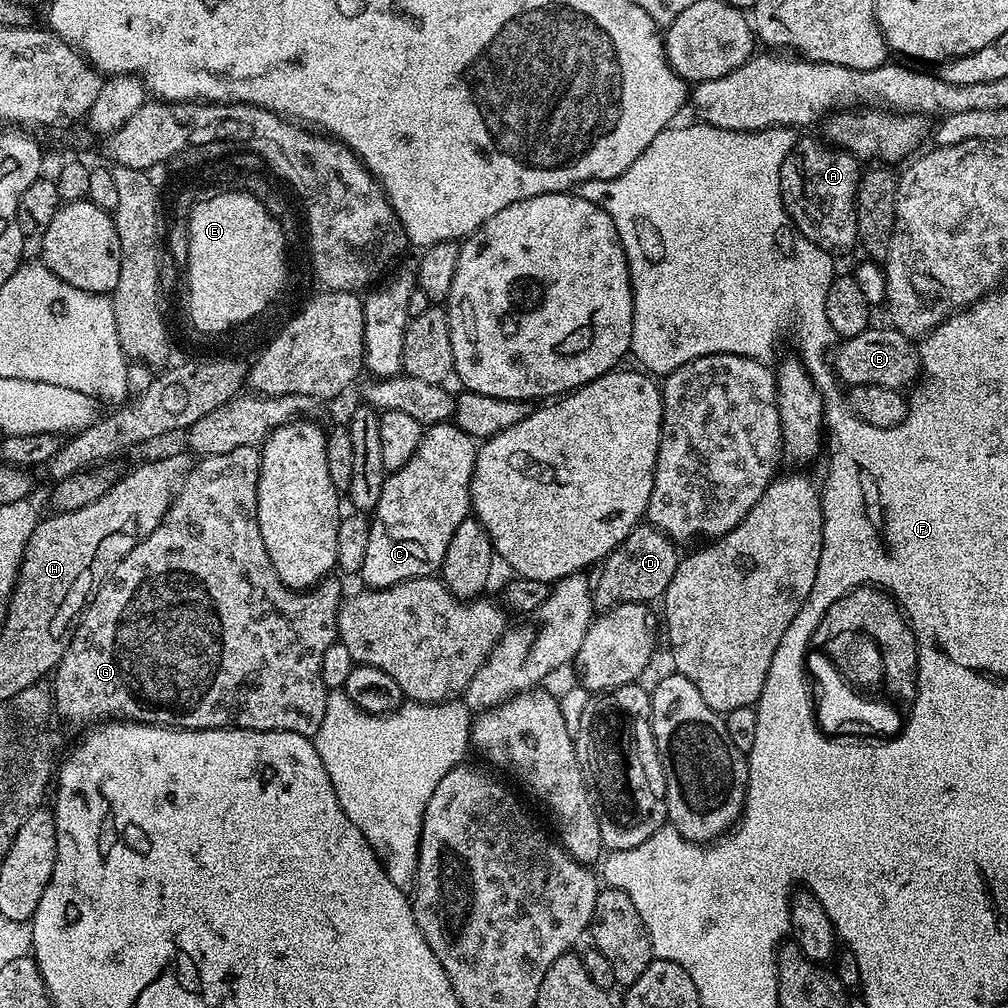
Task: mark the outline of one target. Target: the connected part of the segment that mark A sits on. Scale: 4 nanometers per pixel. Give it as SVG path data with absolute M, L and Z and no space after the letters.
M801 139L786 154L780 171L780 193L797 233L814 242L814 246L839 254L855 249L858 244L856 193L860 190L862 164L849 152L820 144Z

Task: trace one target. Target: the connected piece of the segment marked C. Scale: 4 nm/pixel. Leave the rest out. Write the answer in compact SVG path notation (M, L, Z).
M445 422L425 427L422 442L406 466L397 472L385 475L382 494L374 510L374 520L368 530L366 562L362 562L359 579L365 580L368 588L389 588L403 580L413 580L419 576L432 576L439 573L446 558L446 546L454 538L454 530L469 519L472 506L472 471L476 461L478 444L473 437L464 433L455 422Z

